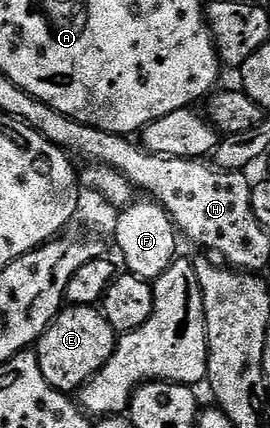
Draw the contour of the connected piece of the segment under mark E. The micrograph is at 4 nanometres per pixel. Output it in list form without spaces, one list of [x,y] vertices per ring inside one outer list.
[[[69,304],[62,307],[57,316],[45,327],[45,333],[35,345],[39,370],[43,370],[43,378],[58,392],[66,394],[76,393],[88,380],[111,358],[111,354],[117,345],[118,333],[107,322],[107,318],[101,312],[100,307],[90,306],[88,304]]]

